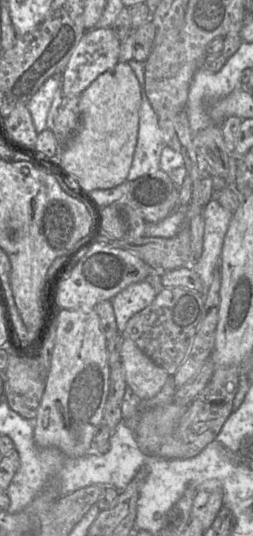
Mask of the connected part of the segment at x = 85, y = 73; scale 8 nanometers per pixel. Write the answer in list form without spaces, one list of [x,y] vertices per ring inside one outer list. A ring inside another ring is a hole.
[[[112,28],[87,30],[62,73],[63,96],[80,96],[101,74],[119,62],[120,41]]]

